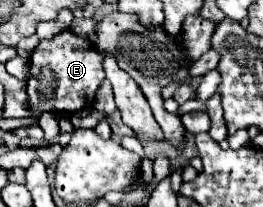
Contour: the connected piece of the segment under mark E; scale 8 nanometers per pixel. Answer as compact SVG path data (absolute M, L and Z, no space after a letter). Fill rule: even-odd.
M69 29L57 33L49 41L41 39L31 53L31 75L27 79L27 95L31 109L37 113L75 113L81 109L89 109L93 105L95 91L105 79L101 61L103 55L97 53L97 49L87 39L73 35Z

